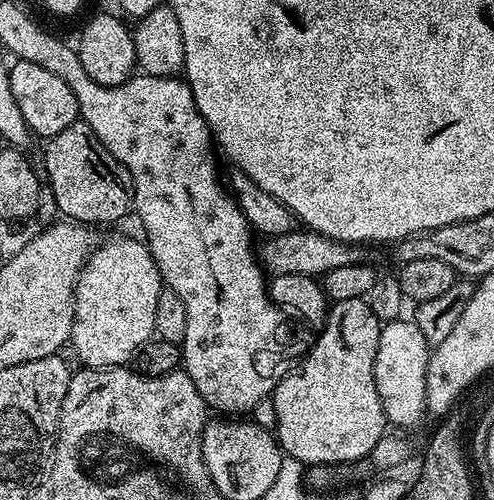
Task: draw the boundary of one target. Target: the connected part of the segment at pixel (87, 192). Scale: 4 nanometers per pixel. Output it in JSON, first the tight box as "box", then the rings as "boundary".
{"box":[43,121,133,227],"boundary":[[[73,121],[71,127],[63,127],[59,135],[48,138],[44,145],[43,177],[47,188],[55,195],[57,212],[62,218],[96,227],[130,216],[133,207],[131,175],[127,167],[123,167],[123,163],[119,163],[119,159],[115,159],[115,155],[111,155],[103,143],[99,143],[91,127],[87,127],[84,121]]]}

